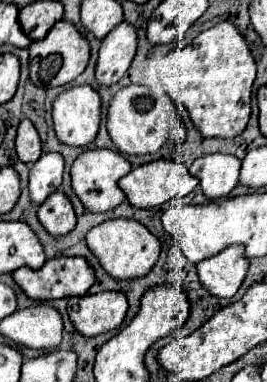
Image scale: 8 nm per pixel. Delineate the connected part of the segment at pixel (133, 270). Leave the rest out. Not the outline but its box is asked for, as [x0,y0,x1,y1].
[86,218,160,280]

